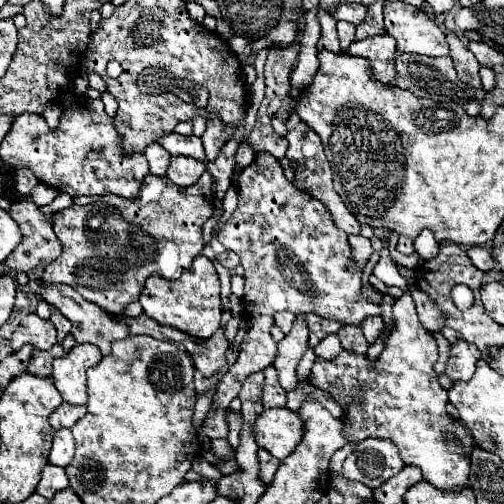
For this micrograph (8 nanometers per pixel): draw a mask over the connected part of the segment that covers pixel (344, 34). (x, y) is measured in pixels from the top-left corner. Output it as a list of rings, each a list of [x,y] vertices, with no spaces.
[[[346,21],[338,23],[338,37],[340,37],[342,49],[348,49],[348,45],[354,41],[354,31],[356,27],[352,23],[346,23]]]

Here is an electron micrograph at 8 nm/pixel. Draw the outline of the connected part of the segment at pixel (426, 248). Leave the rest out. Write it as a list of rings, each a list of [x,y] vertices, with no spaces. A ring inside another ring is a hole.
[[[424,229],[424,231],[414,239],[414,249],[416,249],[416,253],[418,253],[424,261],[434,259],[434,257],[440,253],[440,247],[438,247],[434,235],[430,233],[430,229]]]

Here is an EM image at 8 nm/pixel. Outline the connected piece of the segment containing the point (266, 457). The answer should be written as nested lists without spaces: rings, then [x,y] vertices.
[[[258,449],[258,461],[260,461],[260,479],[264,485],[270,485],[280,461],[276,457],[272,457],[270,453],[266,453],[264,449]]]

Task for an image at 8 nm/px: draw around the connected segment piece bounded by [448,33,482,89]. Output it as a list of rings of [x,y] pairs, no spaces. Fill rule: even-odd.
[[[450,33],[448,37],[448,43],[450,43],[450,57],[454,61],[454,69],[458,73],[458,79],[472,85],[472,87],[482,87],[480,83],[480,75],[478,75],[478,61],[476,57],[464,47],[462,39],[456,35],[456,33]]]

